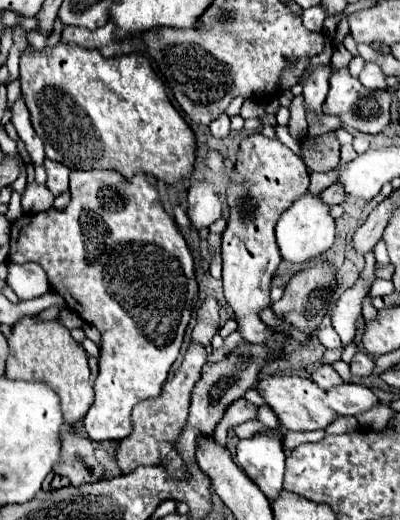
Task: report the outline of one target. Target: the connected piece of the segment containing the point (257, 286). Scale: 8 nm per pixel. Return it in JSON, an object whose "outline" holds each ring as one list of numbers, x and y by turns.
{"outline":[[261,132,249,134,241,140,235,168,249,180,249,184,231,184,227,188,227,204,231,214,221,236,225,300,233,308,243,342,265,344,269,350,281,352,273,328,263,324,259,312,263,308,271,308,271,280,283,260,275,242,275,224,293,204,293,200,309,190,309,172,305,162,285,144,263,136]]}

